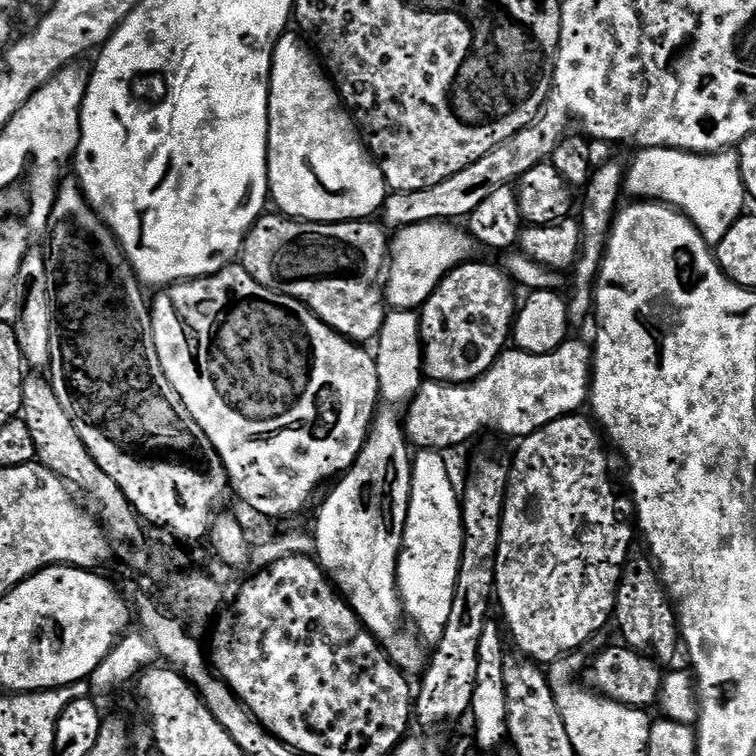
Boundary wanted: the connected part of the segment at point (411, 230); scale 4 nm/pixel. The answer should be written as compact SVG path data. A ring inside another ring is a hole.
M436 221L399 229L392 240L384 293L387 305L397 311L413 311L423 307L430 294L453 268L465 263L476 241L459 225Z

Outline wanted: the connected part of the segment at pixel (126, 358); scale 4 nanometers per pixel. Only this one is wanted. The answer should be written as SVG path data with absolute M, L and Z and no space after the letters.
M65 179L61 183L60 188L56 192L54 198L54 210L50 210L50 218L46 225L48 231L48 244L46 243L46 259L48 261L48 277L50 278L50 286L52 287L52 363L50 365L50 379L54 394L58 394L58 402L62 402L62 410L66 410L66 414L70 414L70 418L74 422L74 430L78 430L78 436L90 436L98 446L86 446L86 450L91 448L108 448L108 444L116 450L112 454L112 458L106 458L110 462L116 462L114 456L120 456L124 460L130 460L132 464L144 466L150 472L156 470L156 476L160 472L160 466L174 466L174 468L184 468L190 470L192 474L196 474L198 478L210 482L210 472L216 466L218 458L218 468L223 468L222 476L228 476L224 469L224 463L220 455L214 450L214 446L210 442L210 438L206 438L206 434L202 430L202 426L198 426L198 422L194 422L194 418L190 418L190 410L186 410L186 406L182 406L182 398L178 398L178 394L174 390L174 386L170 386L170 382L166 378L166 374L162 370L162 362L158 362L158 350L154 346L154 338L152 337L152 313L150 311L149 297L144 297L145 289L140 283L140 279L136 277L136 272L132 269L132 263L125 256L124 251L120 249L120 243L116 240L116 235L108 228L108 225L100 219L99 214L93 210L88 204L88 200L84 197L84 191L80 189L79 183L75 179Z

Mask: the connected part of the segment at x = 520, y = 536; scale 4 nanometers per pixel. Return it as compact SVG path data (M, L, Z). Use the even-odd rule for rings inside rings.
M584 414L563 416L547 424L545 428L538 429L534 434L523 437L519 441L520 449L517 450L516 457L510 460L508 497L504 500L504 517L500 527L494 596L498 601L498 608L500 604L501 614L499 613L499 615L506 625L507 635L510 637L511 643L512 640L516 643L517 649L515 648L515 651L521 657L534 660L541 666L551 666L555 660L561 660L562 657L580 650L580 647L591 636L598 635L607 624L610 624L616 610L616 591L620 585L620 580L624 577L624 566L630 559L628 551L632 548L632 528L634 532L634 524L630 519L629 501L627 504L616 493L616 488L612 485L612 476L608 473L608 452L604 449L605 441L602 439L601 429L587 415L585 416Z

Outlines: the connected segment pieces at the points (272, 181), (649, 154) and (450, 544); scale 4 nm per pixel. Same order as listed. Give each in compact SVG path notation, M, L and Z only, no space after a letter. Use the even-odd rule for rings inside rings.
M285 31L277 40L272 55L272 77L268 79L268 191L271 203L276 203L283 215L306 222L333 224L375 217L383 209L384 199L390 191L386 178L376 164L375 156L368 151L353 113L341 100L317 53L303 35L293 32Z
M645 148L635 154L632 165L626 168L623 191L637 201L663 202L683 212L709 246L722 242L726 230L745 211L746 193L735 151L701 154L677 148Z
M420 450L412 460L409 513L406 514L404 541L397 559L396 584L404 615L413 624L421 641L435 646L446 630L450 606L462 562L464 519L460 513L462 496L448 473L448 464L436 450Z

